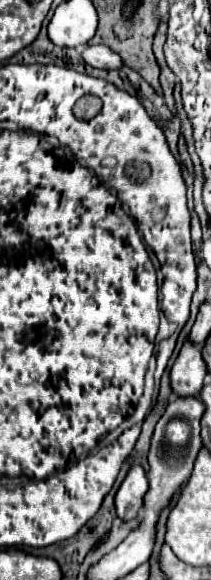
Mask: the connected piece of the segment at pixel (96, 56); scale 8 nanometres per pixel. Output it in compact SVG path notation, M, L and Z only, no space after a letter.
M92 45L82 53L82 59L98 69L120 69L124 65L122 57L118 57L118 53L114 53L110 47L106 45Z

